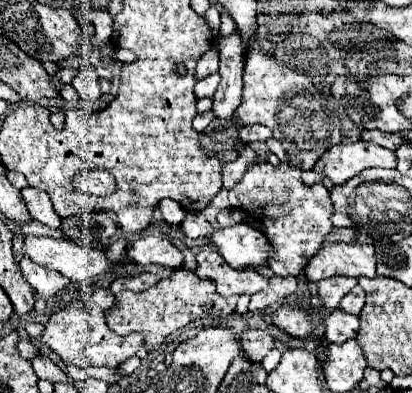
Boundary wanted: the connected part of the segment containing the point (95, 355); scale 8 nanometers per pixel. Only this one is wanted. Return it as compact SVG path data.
M95 288L91 294L82 302L86 304L70 304L66 310L56 312L50 316L46 330L40 338L32 338L34 346L50 346L64 362L74 364L78 368L88 368L88 366L106 366L106 368L116 368L124 360L136 356L138 348L142 346L142 334L128 334L128 336L118 336L112 332L106 324L105 302L115 299L108 288Z

